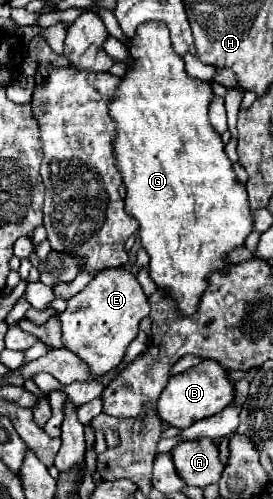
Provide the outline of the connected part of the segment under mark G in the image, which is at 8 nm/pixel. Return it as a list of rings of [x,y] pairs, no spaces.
[[[142,24],[142,28],[138,28],[138,36],[134,40],[130,40],[130,56],[134,58],[134,66],[128,66],[126,76],[120,82],[118,94],[114,96],[112,104],[110,104],[110,116],[116,120],[116,128],[118,128],[118,136],[114,140],[114,156],[118,160],[122,178],[124,178],[124,186],[126,186],[126,198],[124,198],[124,210],[134,216],[140,224],[140,238],[142,238],[142,246],[150,256],[150,278],[154,280],[154,284],[158,286],[158,290],[162,290],[176,306],[176,310],[180,312],[180,316],[192,316],[198,310],[200,298],[208,286],[208,274],[212,272],[228,272],[228,254],[236,248],[246,246],[246,238],[248,234],[254,230],[254,220],[252,220],[252,212],[250,212],[250,202],[248,202],[248,192],[244,188],[242,182],[238,182],[234,170],[232,170],[232,162],[224,152],[224,142],[220,140],[220,134],[210,126],[208,122],[208,102],[212,98],[212,88],[208,86],[208,82],[202,80],[194,80],[186,74],[184,70],[184,60],[172,50],[170,46],[170,34],[168,28],[164,24]]]

